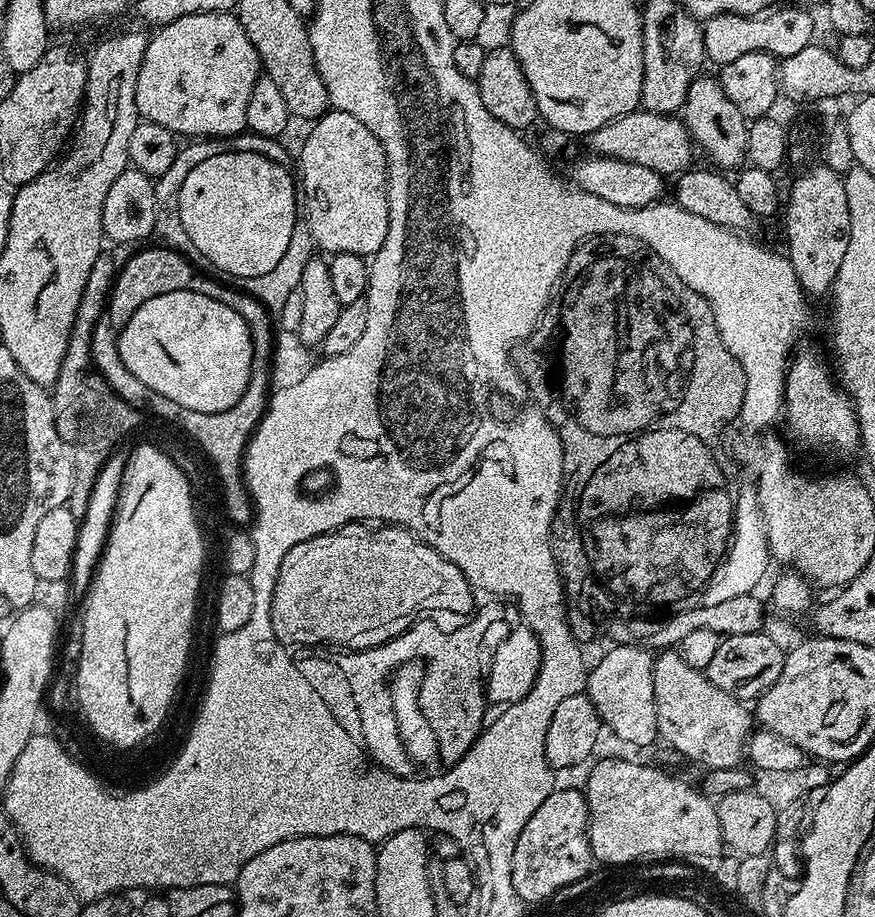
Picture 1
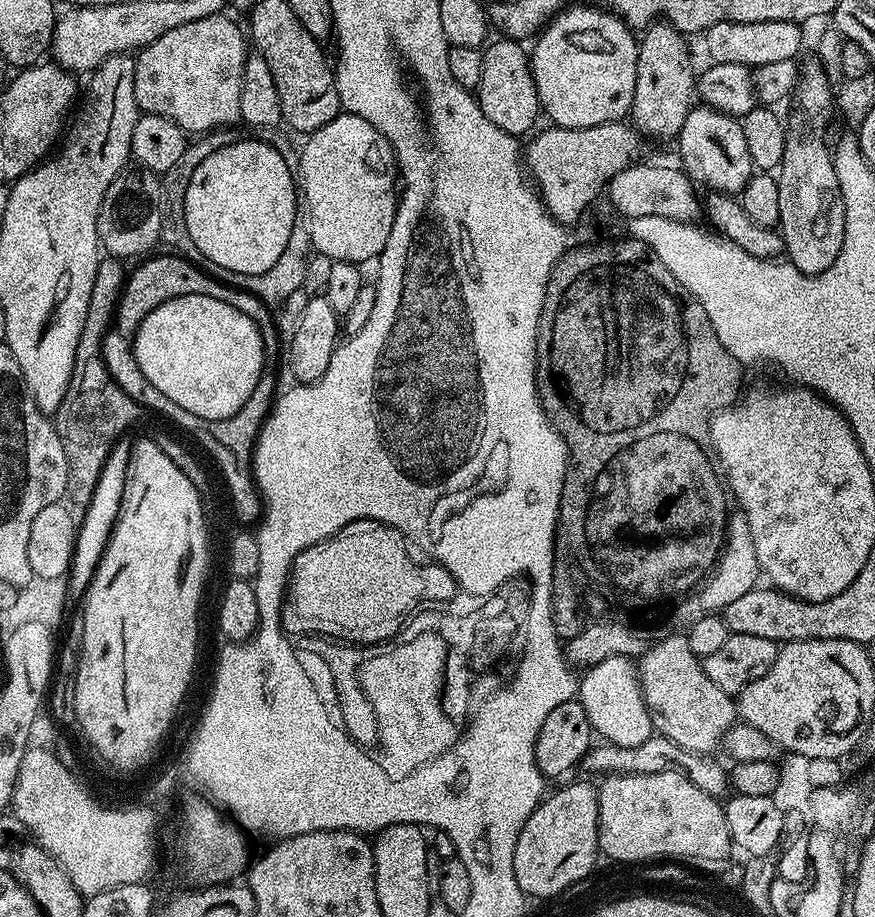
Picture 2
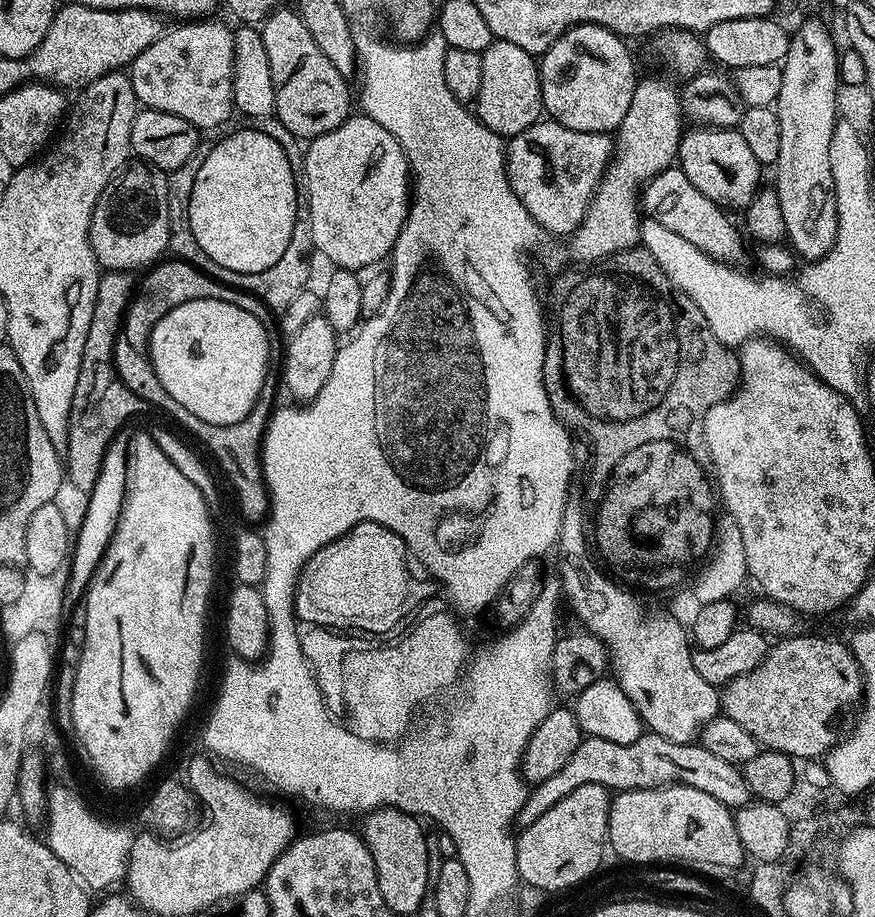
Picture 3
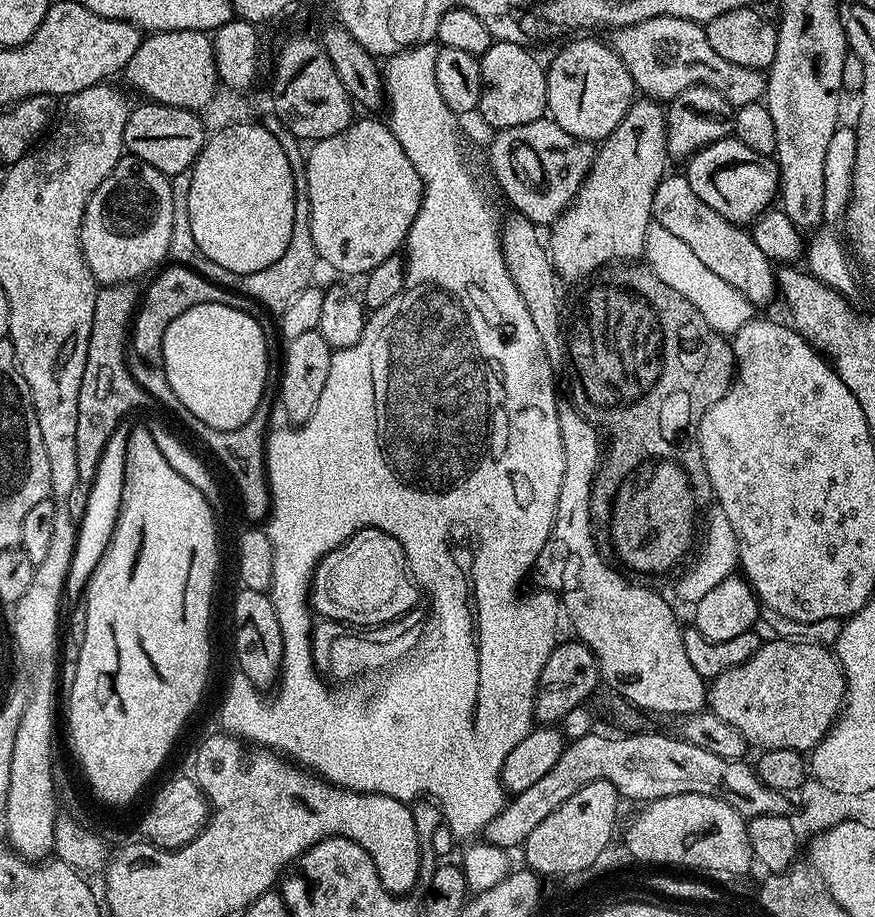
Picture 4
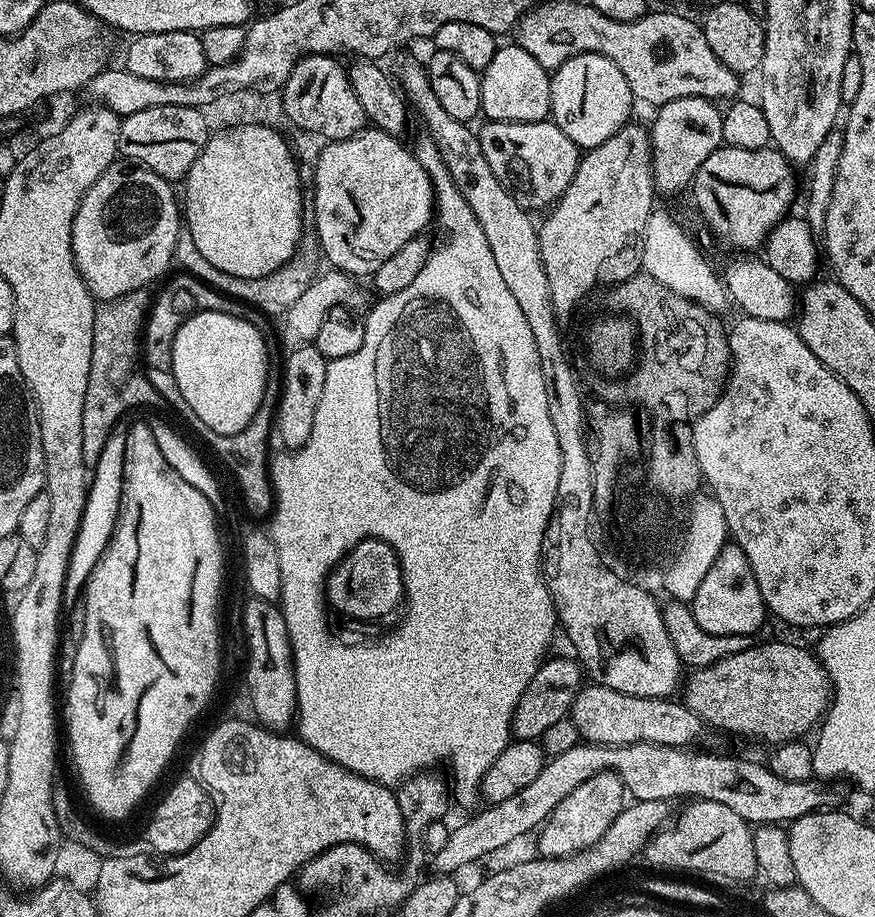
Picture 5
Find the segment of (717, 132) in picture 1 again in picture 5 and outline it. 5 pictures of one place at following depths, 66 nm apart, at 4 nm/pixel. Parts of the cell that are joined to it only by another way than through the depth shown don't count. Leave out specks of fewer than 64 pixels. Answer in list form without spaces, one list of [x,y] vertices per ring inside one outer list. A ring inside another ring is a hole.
[[[721,146],[698,166],[698,174],[692,180],[690,193],[696,199],[696,208],[700,211],[708,228],[716,236],[721,236],[728,244],[740,248],[736,250],[756,250],[768,239],[768,234],[778,221],[789,215],[792,199],[796,196],[797,169],[775,147],[762,150],[738,150]]]

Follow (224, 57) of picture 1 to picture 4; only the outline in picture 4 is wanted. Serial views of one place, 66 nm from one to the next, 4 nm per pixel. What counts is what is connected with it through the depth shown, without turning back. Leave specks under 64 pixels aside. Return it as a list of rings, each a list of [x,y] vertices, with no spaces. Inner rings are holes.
[[[178,30],[177,32],[153,32],[145,35],[141,39],[138,50],[134,53],[134,58],[130,58],[130,62],[124,68],[122,73],[123,79],[128,79],[138,91],[141,92],[141,97],[147,98],[149,101],[158,104],[169,104],[175,108],[191,108],[193,110],[203,110],[213,99],[216,98],[218,91],[218,75],[216,72],[216,55],[212,49],[212,37],[206,32],[195,32],[194,30]]]

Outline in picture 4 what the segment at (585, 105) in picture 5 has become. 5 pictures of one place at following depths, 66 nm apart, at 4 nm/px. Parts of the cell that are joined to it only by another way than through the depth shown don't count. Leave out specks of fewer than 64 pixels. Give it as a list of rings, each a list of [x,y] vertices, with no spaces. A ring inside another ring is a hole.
[[[572,40],[556,57],[549,63],[546,68],[548,74],[548,112],[551,119],[555,120],[562,130],[574,134],[579,140],[589,142],[599,142],[607,138],[622,122],[622,118],[627,114],[628,109],[634,103],[634,97],[638,89],[630,78],[622,58],[607,43],[600,40]]]

